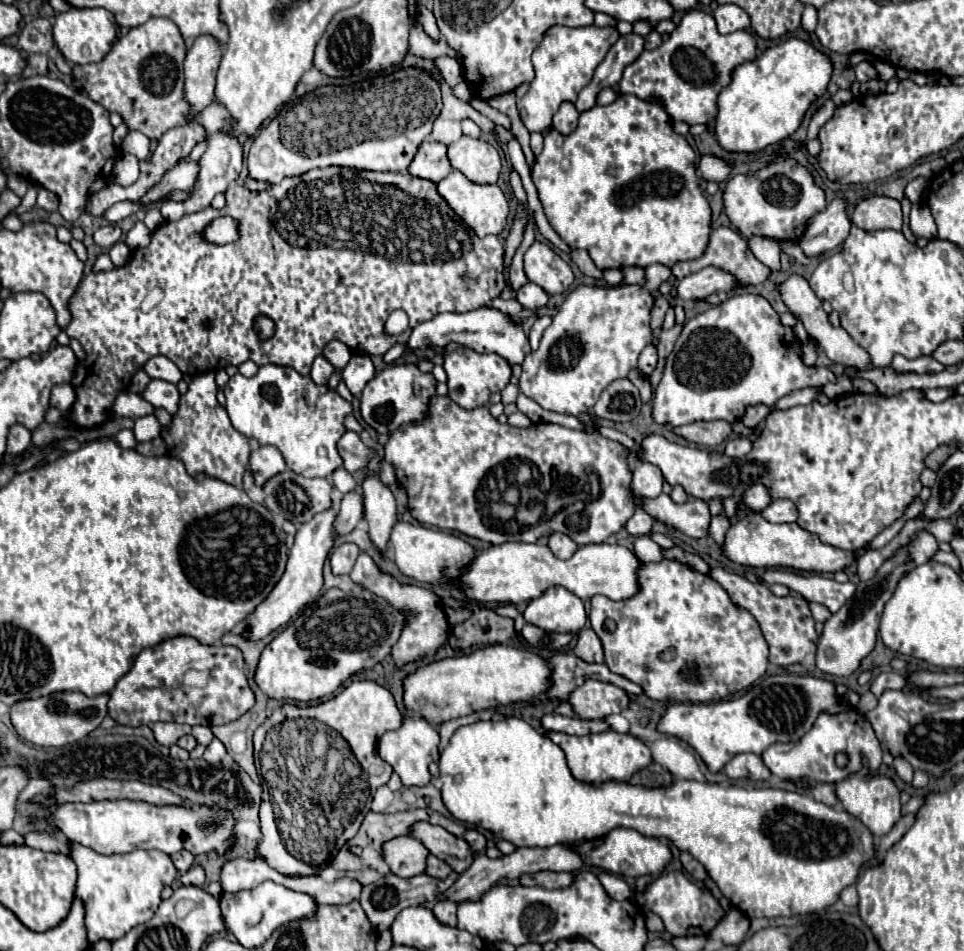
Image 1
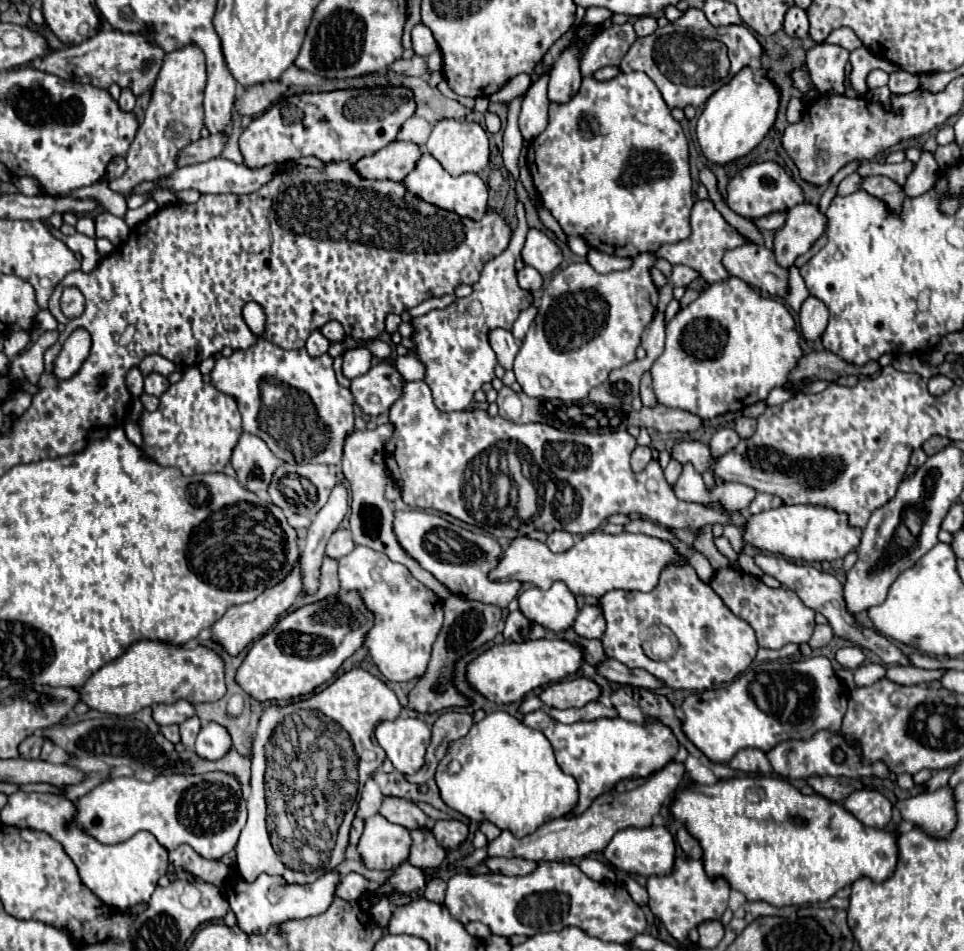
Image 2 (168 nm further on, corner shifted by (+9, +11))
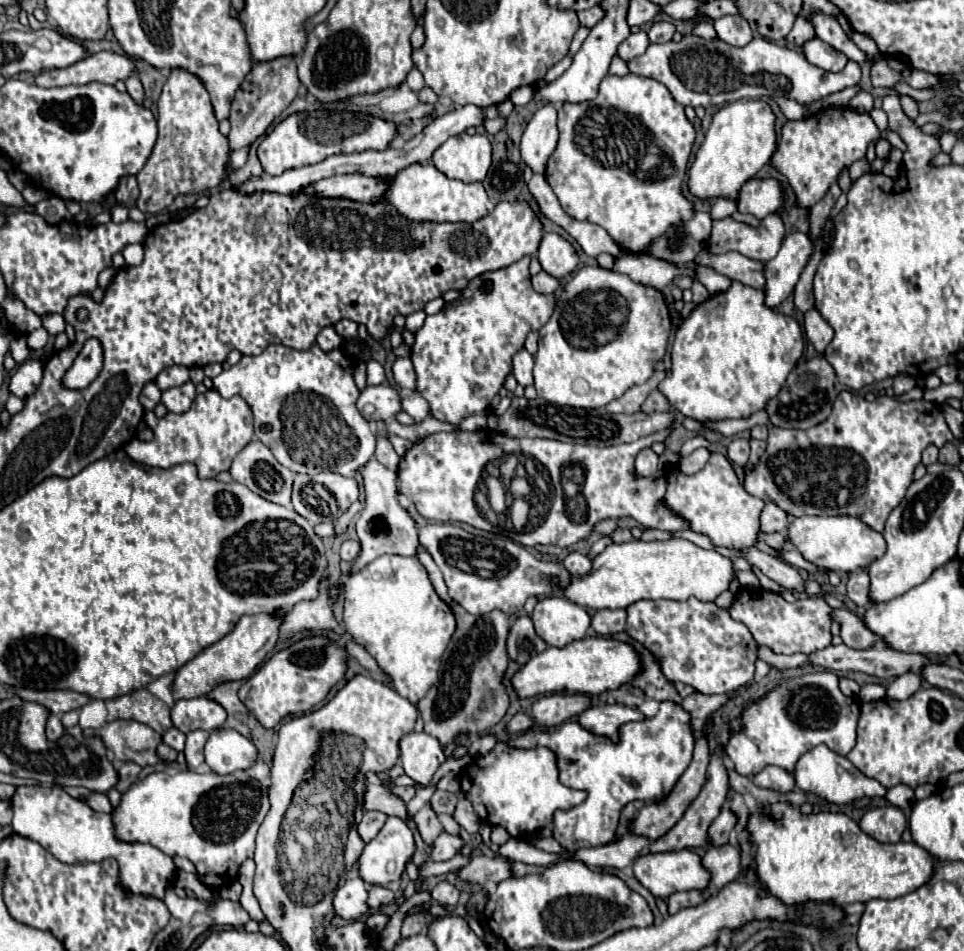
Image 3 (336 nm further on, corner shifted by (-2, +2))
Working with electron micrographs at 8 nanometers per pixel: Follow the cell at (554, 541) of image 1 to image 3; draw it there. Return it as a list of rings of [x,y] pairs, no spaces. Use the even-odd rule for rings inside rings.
[[[569,552],[567,558],[563,560],[563,566],[567,568],[569,574],[577,574],[577,576],[585,576],[591,570],[591,558],[581,554],[581,552]]]

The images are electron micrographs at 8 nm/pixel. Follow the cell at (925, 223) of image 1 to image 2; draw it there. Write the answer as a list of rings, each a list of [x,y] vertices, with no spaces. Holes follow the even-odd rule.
[[[922,151],[920,161],[916,163],[916,169],[912,171],[912,175],[904,185],[904,191],[910,197],[926,193],[938,181],[938,173],[940,169],[938,169],[938,163],[934,161],[934,155],[930,151]]]

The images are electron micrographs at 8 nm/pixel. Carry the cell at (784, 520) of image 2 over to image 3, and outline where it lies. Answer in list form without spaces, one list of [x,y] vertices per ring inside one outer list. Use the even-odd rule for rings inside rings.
[[[799,516],[789,524],[787,540],[801,552],[807,562],[813,562],[817,568],[835,572],[867,568],[873,560],[885,554],[883,536],[853,516]]]

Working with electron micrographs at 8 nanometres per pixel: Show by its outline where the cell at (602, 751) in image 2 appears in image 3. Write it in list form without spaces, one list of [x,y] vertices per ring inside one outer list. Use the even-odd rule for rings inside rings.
[[[661,702],[661,708],[653,718],[623,724],[619,728],[619,742],[591,734],[575,720],[569,720],[559,728],[523,732],[511,738],[509,744],[517,748],[551,748],[557,754],[559,780],[569,788],[587,790],[587,800],[583,804],[555,812],[553,838],[567,850],[601,846],[613,840],[621,808],[633,800],[661,800],[685,772],[693,754],[689,714],[673,702]]]

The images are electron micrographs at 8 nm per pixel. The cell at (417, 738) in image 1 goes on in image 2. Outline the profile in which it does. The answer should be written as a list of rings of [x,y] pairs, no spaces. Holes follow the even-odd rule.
[[[398,717],[394,721],[382,721],[376,727],[376,739],[400,773],[414,775],[424,765],[430,729],[416,717]]]

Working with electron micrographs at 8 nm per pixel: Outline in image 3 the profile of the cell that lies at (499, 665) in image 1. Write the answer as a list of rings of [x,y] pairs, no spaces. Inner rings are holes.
[[[587,636],[575,640],[563,648],[545,648],[541,654],[523,664],[511,678],[511,686],[519,698],[531,698],[551,692],[563,694],[601,694],[615,690],[621,684],[633,680],[639,672],[639,656],[629,644],[603,636]]]

